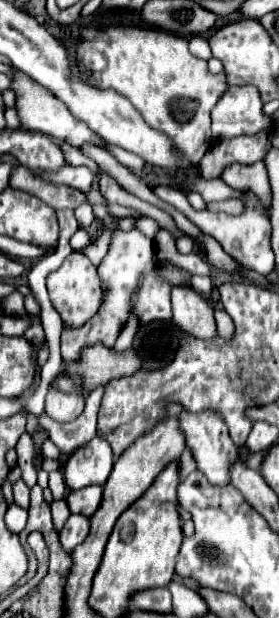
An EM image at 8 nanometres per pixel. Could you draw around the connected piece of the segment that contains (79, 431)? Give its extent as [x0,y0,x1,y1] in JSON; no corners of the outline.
[39,388,103,454]

